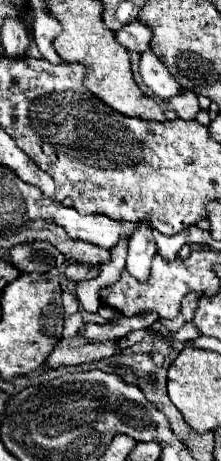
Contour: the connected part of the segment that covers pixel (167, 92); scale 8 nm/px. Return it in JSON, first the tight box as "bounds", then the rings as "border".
{"bounds":[140,50,180,98],"border":[[[152,50],[142,52],[140,56],[140,76],[142,82],[158,96],[158,98],[170,98],[180,92],[180,84],[176,84],[174,76],[168,72],[168,68],[154,56]]]}

